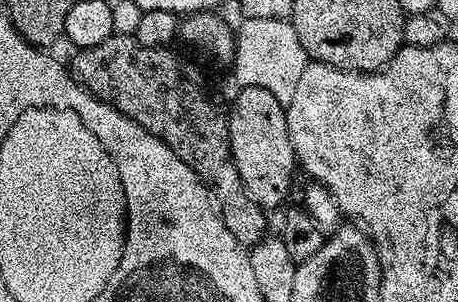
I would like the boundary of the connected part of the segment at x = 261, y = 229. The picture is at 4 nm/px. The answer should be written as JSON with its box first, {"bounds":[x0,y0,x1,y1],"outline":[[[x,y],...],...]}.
{"bounds":[70,34,269,250],"outline":[[[113,34],[96,46],[79,49],[72,64],[70,60],[70,68],[76,79],[93,96],[97,96],[99,100],[107,100],[119,112],[126,114],[131,120],[137,120],[147,132],[159,136],[162,142],[166,142],[166,146],[170,146],[170,150],[174,150],[174,154],[178,154],[178,158],[182,158],[182,162],[186,162],[186,166],[190,166],[190,170],[200,175],[200,181],[212,194],[226,230],[230,230],[230,234],[238,238],[243,248],[251,250],[269,231],[268,220],[264,217],[267,216],[265,209],[256,204],[254,198],[248,196],[240,175],[236,172],[236,163],[228,141],[228,112],[220,109],[216,105],[215,98],[208,93],[208,84],[204,81],[199,66],[183,60],[178,53],[171,52],[172,50],[168,46],[162,48],[142,46],[137,42],[135,35]]]}

